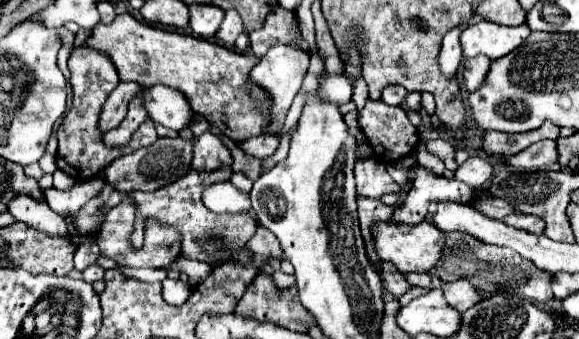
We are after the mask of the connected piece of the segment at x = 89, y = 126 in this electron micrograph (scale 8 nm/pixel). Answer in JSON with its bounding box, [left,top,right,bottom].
[57,46,159,182]

